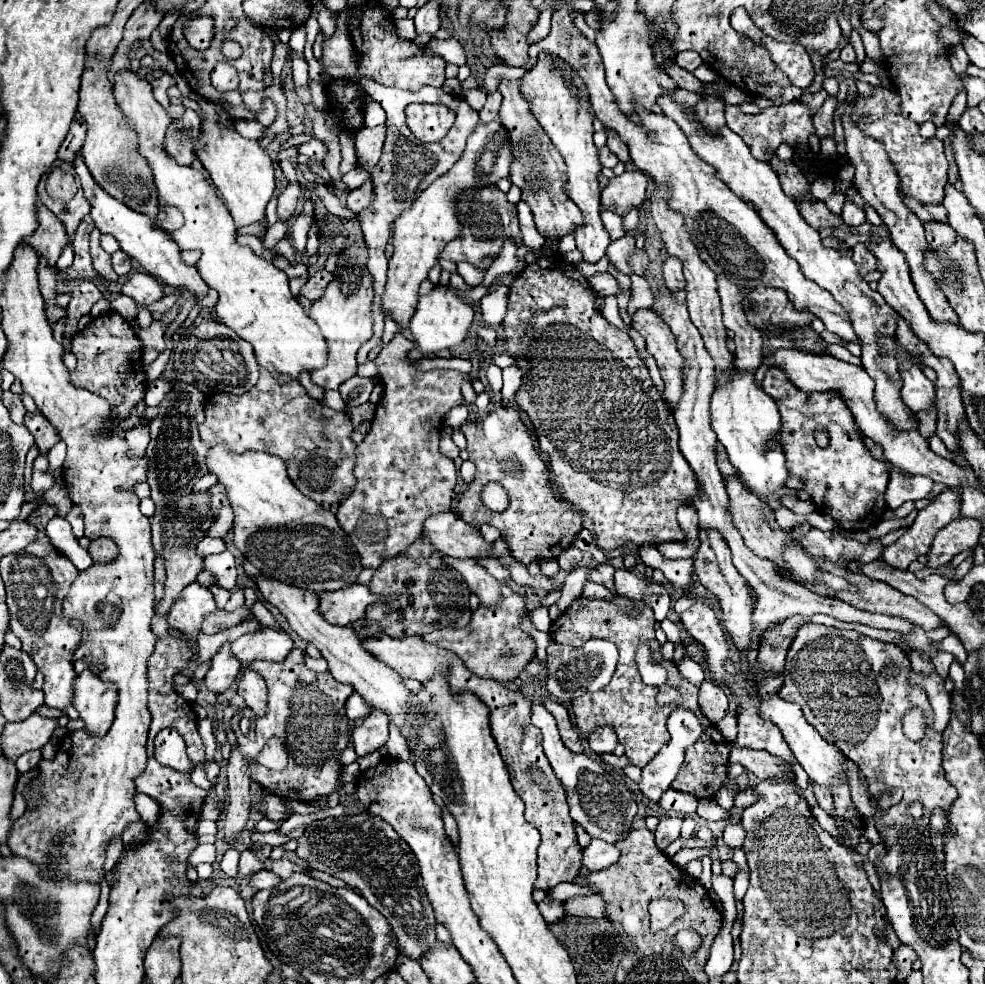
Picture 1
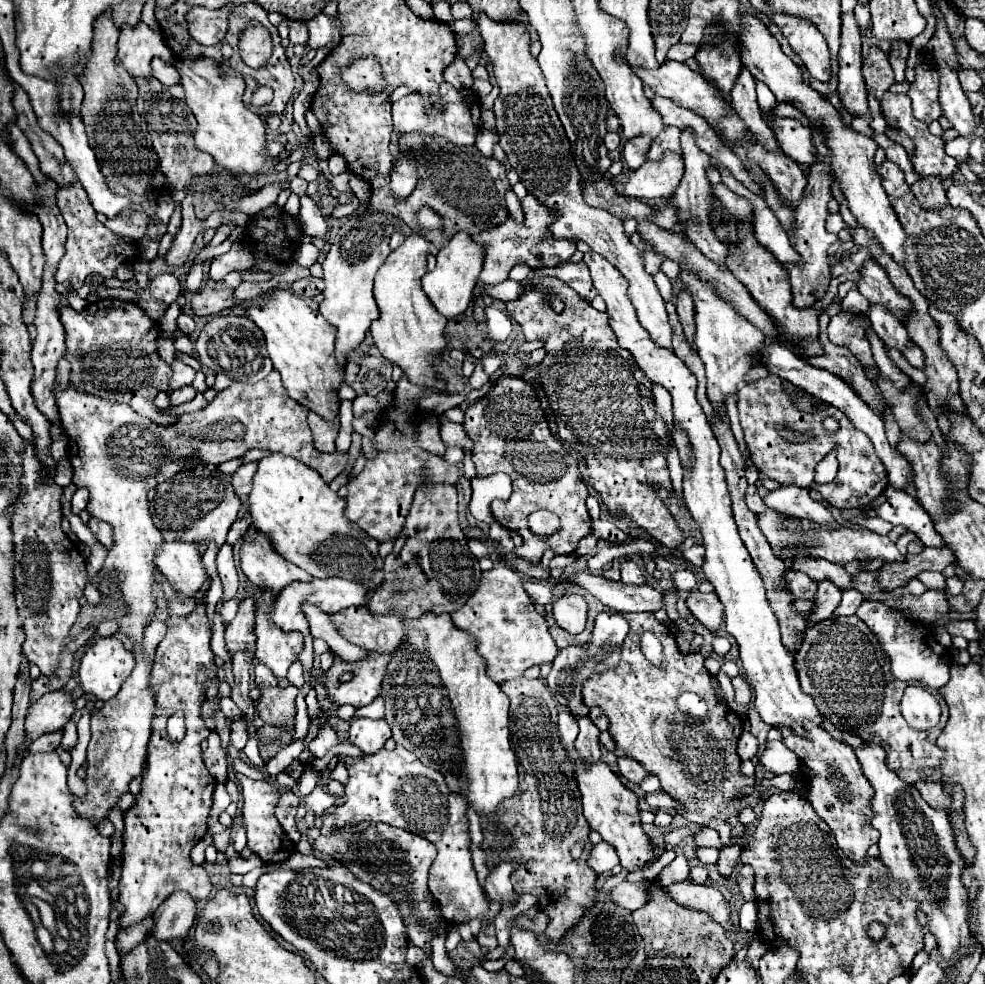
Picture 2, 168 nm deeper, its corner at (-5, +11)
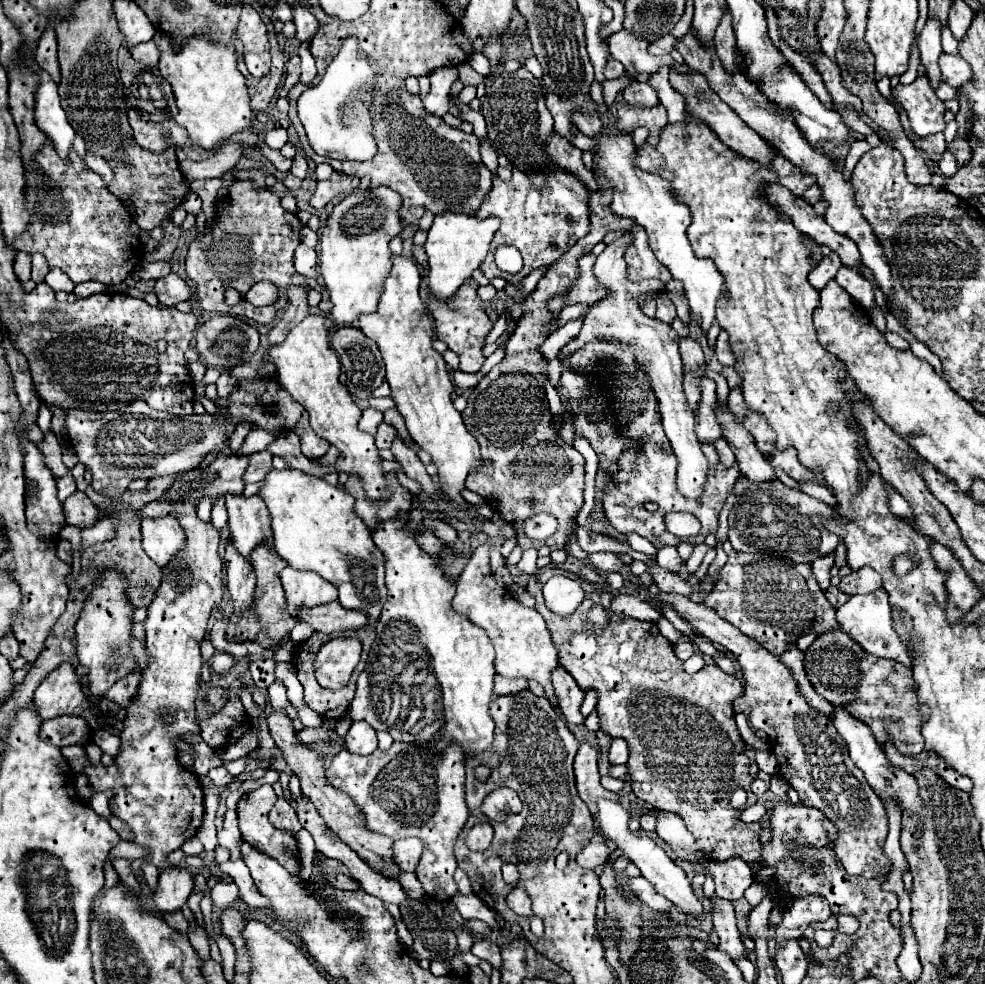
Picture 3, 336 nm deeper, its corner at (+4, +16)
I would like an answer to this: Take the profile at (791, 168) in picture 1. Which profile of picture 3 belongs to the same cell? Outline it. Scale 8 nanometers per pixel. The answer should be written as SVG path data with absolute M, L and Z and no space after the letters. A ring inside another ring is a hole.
M724 6L724 16L716 28L714 34L714 46L716 46L716 54L722 60L724 68L728 72L736 72L736 64L734 64L734 48L736 48L736 36L732 30L732 14L728 12L728 6Z

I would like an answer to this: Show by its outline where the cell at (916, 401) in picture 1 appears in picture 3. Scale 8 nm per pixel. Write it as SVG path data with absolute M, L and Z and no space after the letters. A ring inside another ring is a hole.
M842 266L834 278L856 302L860 302L866 310L872 308L874 304L874 294L872 294L872 286L870 282L860 276L860 272L856 268L848 268L848 266Z

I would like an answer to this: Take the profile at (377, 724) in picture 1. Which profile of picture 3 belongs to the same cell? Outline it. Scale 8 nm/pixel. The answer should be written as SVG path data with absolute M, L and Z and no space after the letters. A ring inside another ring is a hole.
M352 722L344 738L344 746L352 754L372 754L378 748L376 730L366 722Z

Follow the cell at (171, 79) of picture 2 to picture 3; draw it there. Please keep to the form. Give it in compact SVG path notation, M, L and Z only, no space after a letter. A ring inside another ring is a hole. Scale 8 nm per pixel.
M150 40L150 42L144 42L144 44L132 46L130 52L132 52L132 58L134 58L136 62L140 62L140 64L144 64L144 66L158 66L158 56L160 56L160 52L158 52L158 48L156 48L156 44L154 44L152 40Z

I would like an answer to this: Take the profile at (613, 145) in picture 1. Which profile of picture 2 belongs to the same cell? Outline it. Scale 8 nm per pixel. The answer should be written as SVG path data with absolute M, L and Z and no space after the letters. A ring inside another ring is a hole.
M633 137L633 139L627 139L625 145L623 145L623 159L625 163L629 165L629 169L637 169L643 165L645 161L645 155L649 151L649 137Z

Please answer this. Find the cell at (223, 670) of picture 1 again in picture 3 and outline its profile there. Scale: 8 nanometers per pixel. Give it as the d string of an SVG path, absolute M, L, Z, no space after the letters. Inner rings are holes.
M232 540L226 542L226 576L228 576L228 592L234 602L234 612L240 608L250 608L254 602L254 568L248 558L240 556L240 552L232 546Z

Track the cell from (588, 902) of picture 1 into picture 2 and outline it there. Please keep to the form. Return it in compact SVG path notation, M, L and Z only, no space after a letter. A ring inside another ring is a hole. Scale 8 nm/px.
M623 881L617 887L613 887L609 891L609 897L611 897L611 901L615 905L621 905L621 907L625 907L629 911L635 911L635 909L639 909L639 907L643 907L647 903L645 889L641 885L637 885L637 883L629 883L629 881Z

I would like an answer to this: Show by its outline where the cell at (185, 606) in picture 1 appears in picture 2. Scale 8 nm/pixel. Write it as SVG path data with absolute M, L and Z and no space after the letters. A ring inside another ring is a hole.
M181 541L163 543L155 565L169 579L173 591L183 597L195 597L207 583L197 545Z

